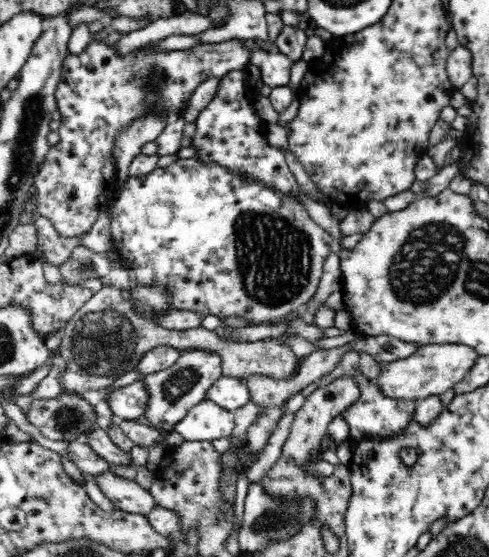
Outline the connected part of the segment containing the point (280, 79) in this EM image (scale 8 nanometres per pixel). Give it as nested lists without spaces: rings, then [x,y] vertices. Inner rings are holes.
[[[241,40],[250,52],[248,65],[254,65],[260,69],[263,83],[270,87],[287,86],[290,79],[290,71],[294,67],[292,60],[280,51],[262,50],[255,40]]]

